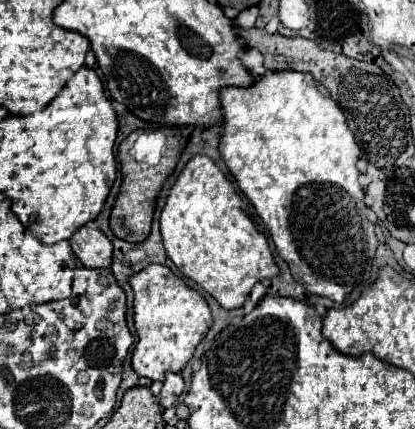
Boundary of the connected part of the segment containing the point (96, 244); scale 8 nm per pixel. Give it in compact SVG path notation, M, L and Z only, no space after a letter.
M83 225L75 235L69 239L73 253L85 267L109 267L113 245L111 241L99 231L89 225Z

